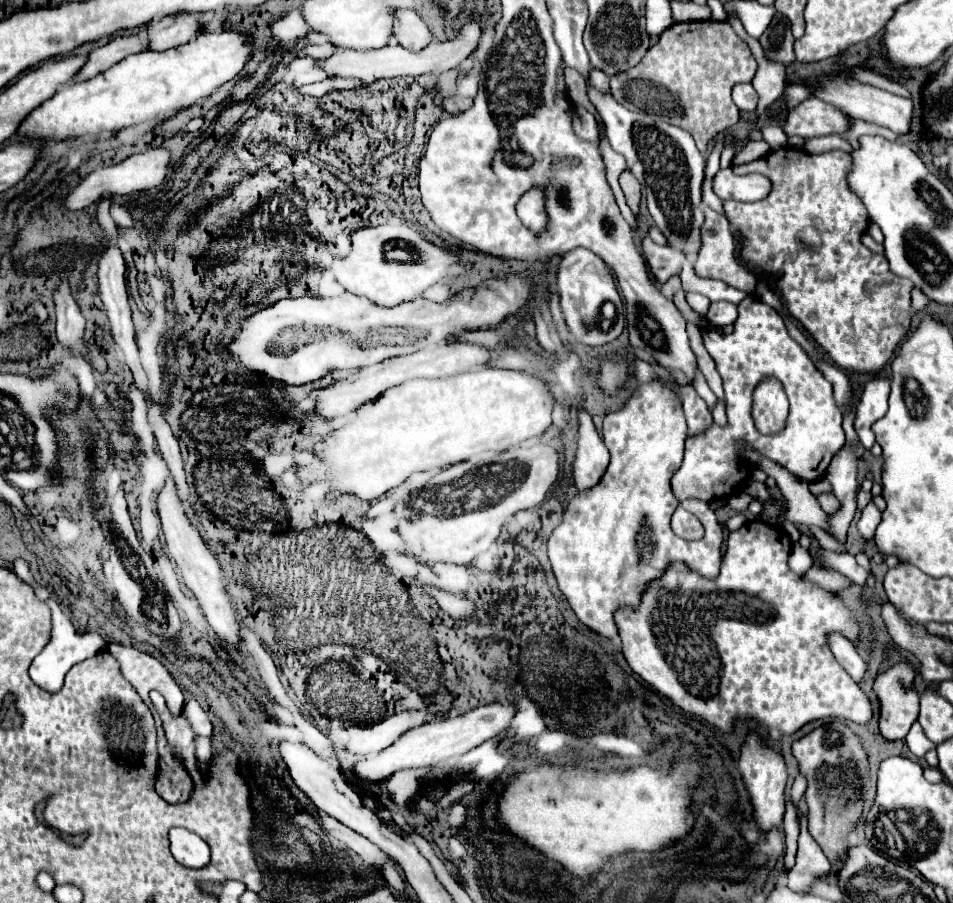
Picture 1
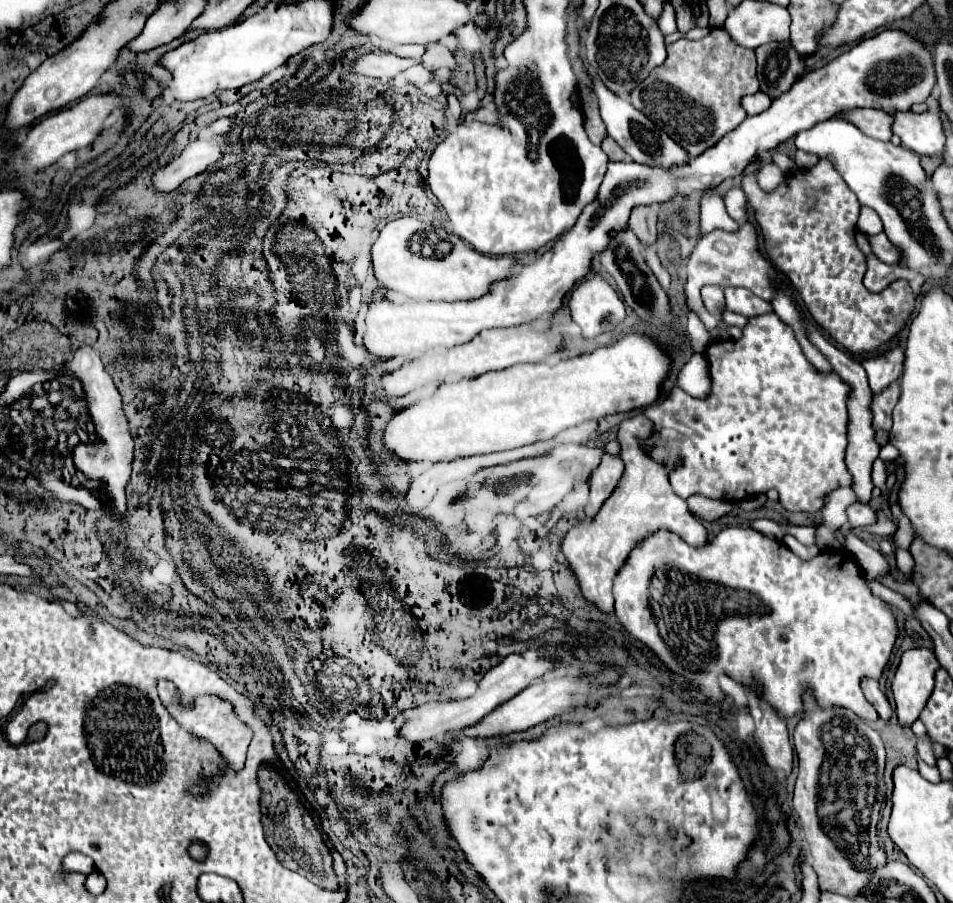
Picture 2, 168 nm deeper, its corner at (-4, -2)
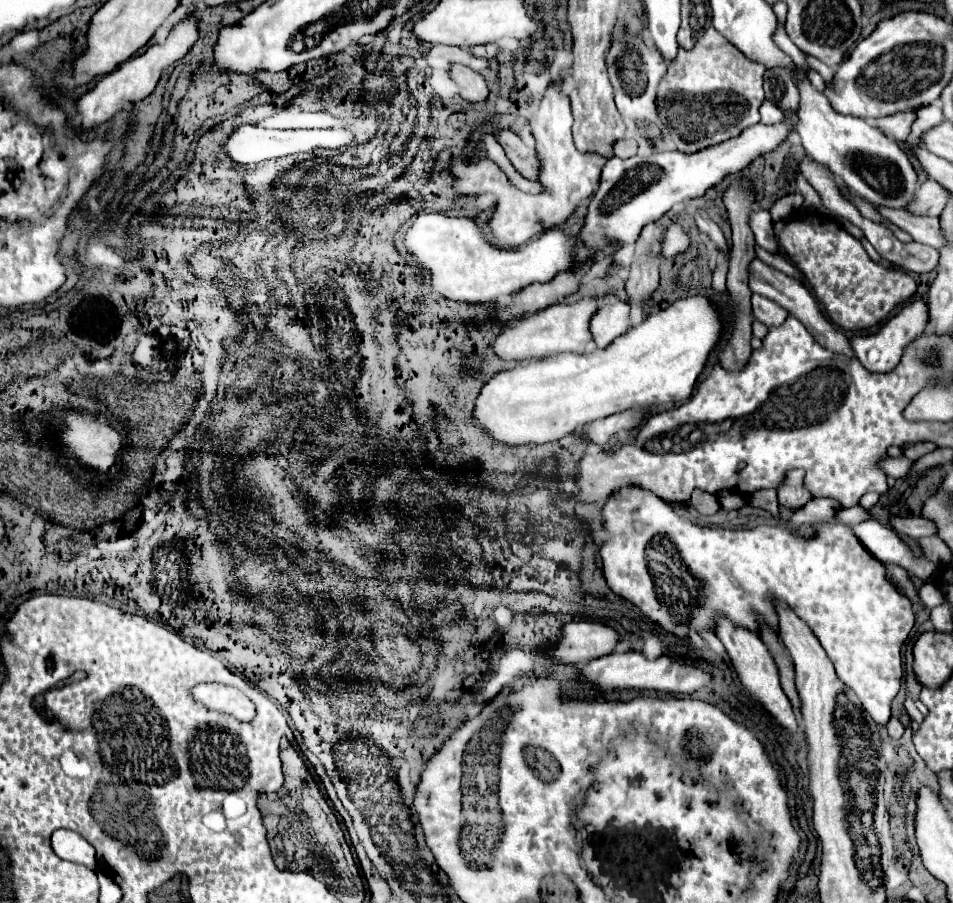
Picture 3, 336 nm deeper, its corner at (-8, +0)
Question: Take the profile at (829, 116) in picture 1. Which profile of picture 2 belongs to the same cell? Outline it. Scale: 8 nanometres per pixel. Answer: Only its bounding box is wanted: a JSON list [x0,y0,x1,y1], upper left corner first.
[842,108,892,142]

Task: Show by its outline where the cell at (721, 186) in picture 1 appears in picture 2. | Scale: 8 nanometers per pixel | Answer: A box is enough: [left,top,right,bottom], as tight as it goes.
[724,188,748,222]

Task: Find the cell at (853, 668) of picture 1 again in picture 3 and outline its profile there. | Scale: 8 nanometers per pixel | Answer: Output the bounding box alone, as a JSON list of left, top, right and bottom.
[886,716,904,740]

